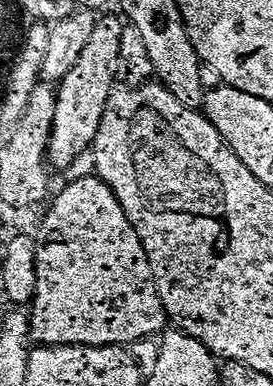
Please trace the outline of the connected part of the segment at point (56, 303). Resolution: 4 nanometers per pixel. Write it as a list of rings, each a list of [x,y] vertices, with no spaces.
[[[94,175],[87,179],[68,182],[66,189],[52,198],[53,206],[41,225],[41,237],[37,246],[37,290],[31,302],[31,337],[34,342],[46,345],[120,345],[132,346],[132,341],[141,341],[152,333],[160,331],[167,325],[166,313],[160,301],[159,291],[156,290],[155,279],[152,275],[151,263],[147,251],[141,242],[141,236],[133,225],[130,214],[121,206],[121,200],[113,193],[113,189],[100,177]]]

